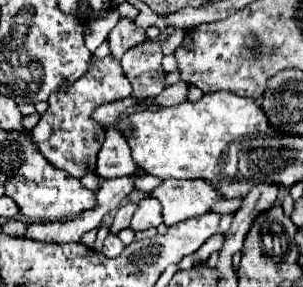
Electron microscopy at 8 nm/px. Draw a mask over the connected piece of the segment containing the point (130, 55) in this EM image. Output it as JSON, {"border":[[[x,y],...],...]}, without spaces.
{"border":[[[146,39],[144,43],[138,43],[136,47],[130,47],[124,57],[122,57],[122,69],[124,69],[124,75],[128,77],[128,81],[132,83],[134,91],[132,95],[136,95],[138,99],[150,99],[152,95],[160,95],[162,89],[164,89],[164,83],[166,83],[166,73],[162,69],[162,45],[160,41],[152,41],[152,39]]]}

